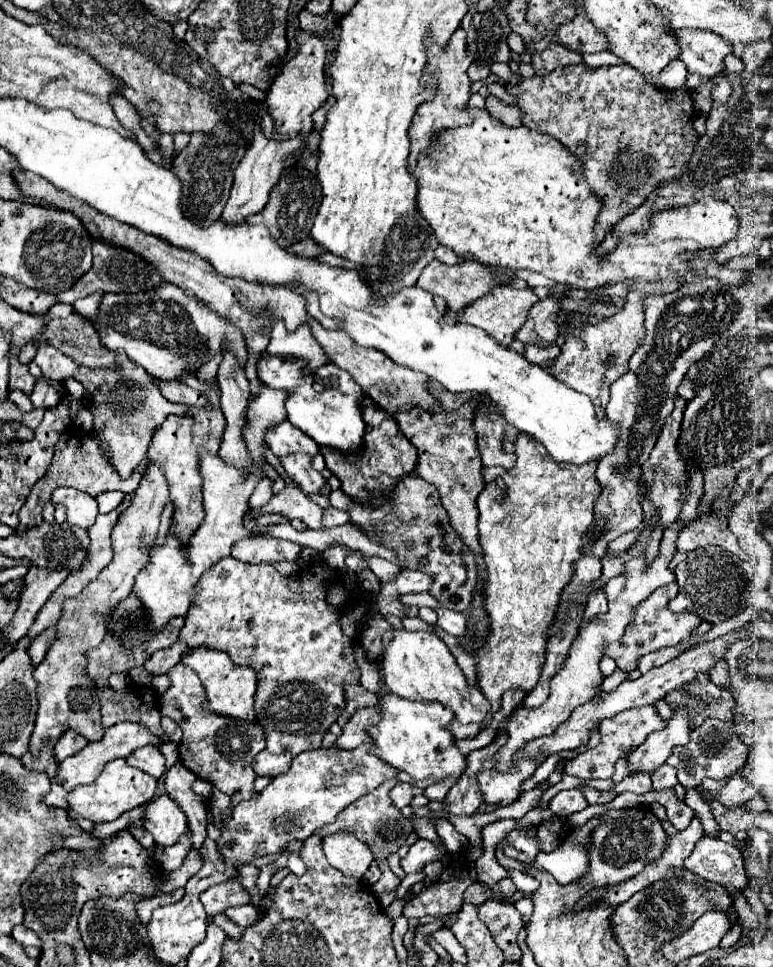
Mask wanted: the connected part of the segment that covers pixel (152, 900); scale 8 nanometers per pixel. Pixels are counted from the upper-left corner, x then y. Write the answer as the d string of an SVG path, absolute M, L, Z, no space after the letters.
M177 889L177 891L171 893L171 895L163 895L163 893L161 893L161 895L155 895L155 897L149 897L149 899L141 899L141 901L137 903L137 909L135 909L135 911L137 911L141 923L147 925L149 919L151 919L153 909L163 907L163 905L173 905L173 903L177 903L181 897L183 897L183 889Z

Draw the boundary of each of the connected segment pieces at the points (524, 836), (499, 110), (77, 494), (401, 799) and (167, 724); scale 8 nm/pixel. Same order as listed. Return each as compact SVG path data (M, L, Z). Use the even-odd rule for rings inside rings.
M525 827L525 829L513 829L505 841L501 845L513 845L515 849L519 849L521 853L525 853L527 857L535 857L539 853L539 847L537 847L537 839L533 837L531 839L531 827Z
M487 97L487 105L491 115L495 115L503 125L507 127L521 127L523 125L523 113L519 111L519 107L509 107L503 101L499 101L497 97Z
M58 488L52 495L55 506L64 505L67 509L67 523L89 529L97 517L97 501L87 493L73 488Z
M397 783L397 785L391 789L391 793L389 793L389 795L391 795L391 801L393 801L393 805L395 805L397 809L409 805L411 799L421 794L423 794L422 789L409 785L409 783Z
M163 717L163 719L161 719L161 725L167 729L171 741L175 741L175 743L181 741L181 729L179 729L179 725L177 725L175 721L171 721L171 717Z

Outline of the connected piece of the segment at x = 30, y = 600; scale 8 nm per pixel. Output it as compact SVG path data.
M31 567L25 575L25 587L19 597L19 609L15 617L11 619L11 625L3 631L3 637L7 637L7 643L19 641L23 635L27 635L29 627L33 625L39 609L45 605L47 597L63 583L63 579L69 575L69 569L41 569Z

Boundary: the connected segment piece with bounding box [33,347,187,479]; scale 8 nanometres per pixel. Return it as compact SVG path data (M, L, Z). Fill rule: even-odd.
M41 347L33 361L50 379L62 381L68 377L75 377L83 385L85 389L83 403L89 407L93 421L103 423L103 429L95 431L97 437L101 439L101 451L109 457L111 465L117 469L121 479L131 477L135 467L145 457L149 437L153 429L159 425L157 421L165 421L167 415L187 413L187 405L175 405L167 401L153 385L153 379L147 375L147 371L131 363L123 353L119 353L119 361L123 361L123 373L107 373L107 369L87 369L75 365L75 361L71 361L69 357L51 347Z

